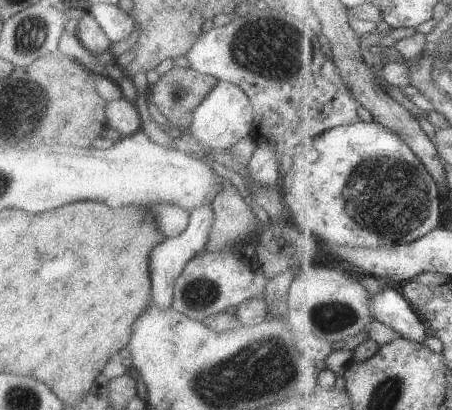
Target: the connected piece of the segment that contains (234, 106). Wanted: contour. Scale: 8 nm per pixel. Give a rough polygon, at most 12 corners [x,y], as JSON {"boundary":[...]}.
{"boundary":[[220,81],[192,111],[187,130],[220,151],[250,135],[246,94]]}

